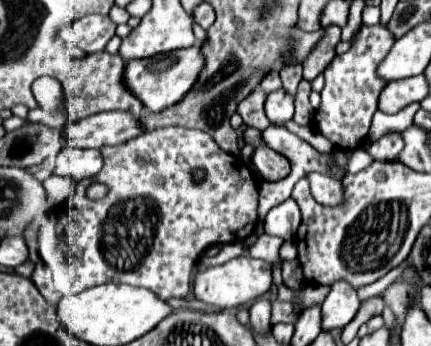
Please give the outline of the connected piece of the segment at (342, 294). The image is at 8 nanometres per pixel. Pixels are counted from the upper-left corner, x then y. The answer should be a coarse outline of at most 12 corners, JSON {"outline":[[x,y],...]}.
{"outline":[[331,283],[323,301],[323,329],[343,329],[355,317],[357,291]]}

